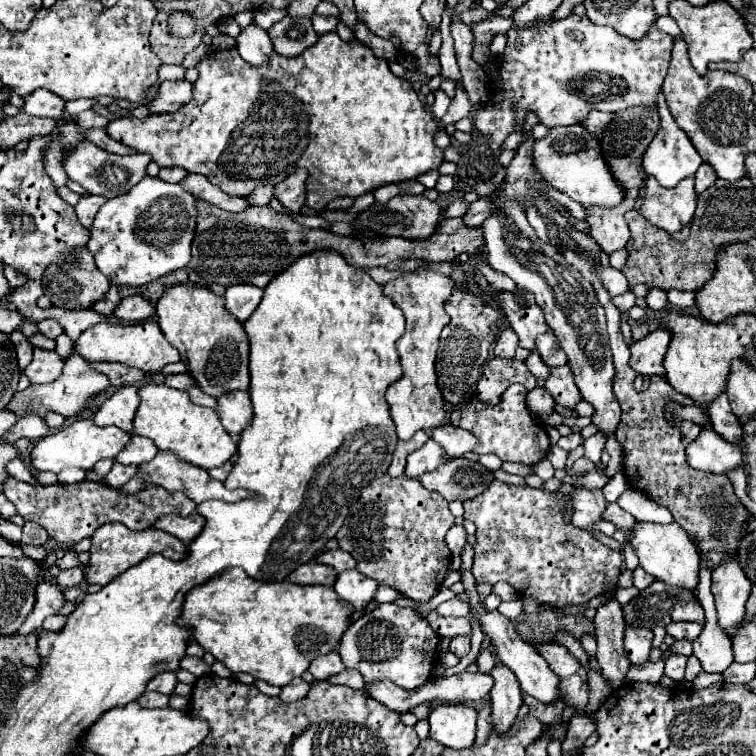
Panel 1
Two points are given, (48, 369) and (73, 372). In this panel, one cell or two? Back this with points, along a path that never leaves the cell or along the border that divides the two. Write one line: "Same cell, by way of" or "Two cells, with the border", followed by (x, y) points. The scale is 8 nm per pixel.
Two cells, with the border (31, 384), (39, 385), (55, 381), (58, 377), (60, 377), (60, 375), (62, 375), (65, 360)

